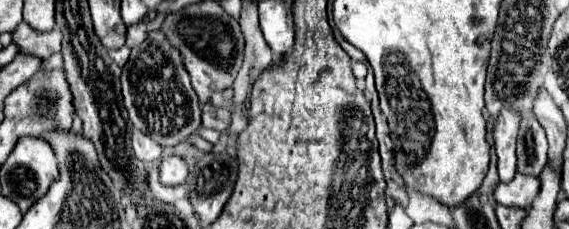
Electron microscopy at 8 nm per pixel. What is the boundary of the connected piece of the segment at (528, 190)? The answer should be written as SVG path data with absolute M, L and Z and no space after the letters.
M517 172L511 182L505 182L505 184L499 182L495 186L495 200L503 206L529 210L537 192L539 192L539 180Z

